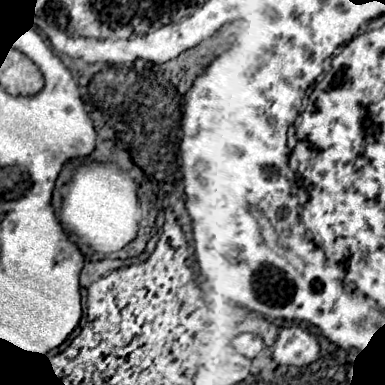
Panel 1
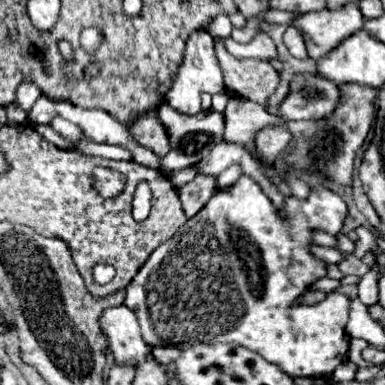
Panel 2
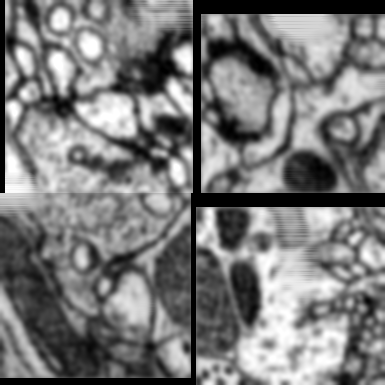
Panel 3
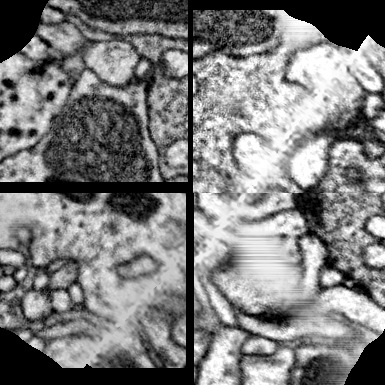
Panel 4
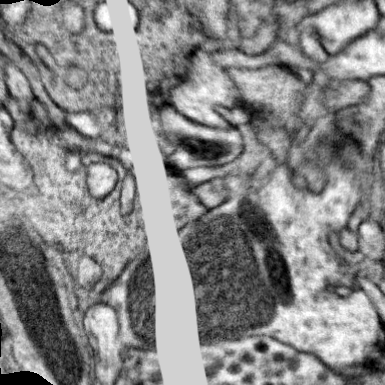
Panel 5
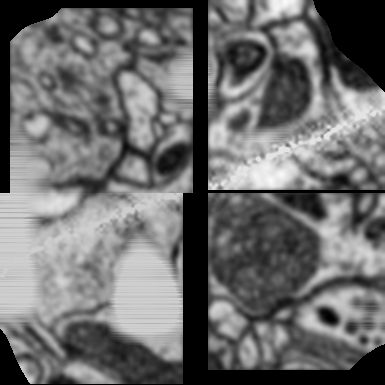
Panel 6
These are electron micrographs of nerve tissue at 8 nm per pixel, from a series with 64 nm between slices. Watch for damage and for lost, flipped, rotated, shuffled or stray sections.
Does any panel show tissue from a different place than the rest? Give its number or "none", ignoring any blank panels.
1

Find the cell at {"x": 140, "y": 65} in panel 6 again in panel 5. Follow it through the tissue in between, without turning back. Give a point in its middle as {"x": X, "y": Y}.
{"x": 269, "y": 90}

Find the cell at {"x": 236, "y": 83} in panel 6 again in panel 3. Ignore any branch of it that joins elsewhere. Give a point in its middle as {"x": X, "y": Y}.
{"x": 345, "y": 130}

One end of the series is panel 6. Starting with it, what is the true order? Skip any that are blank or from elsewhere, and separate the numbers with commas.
6, 2, 5, 4, 3

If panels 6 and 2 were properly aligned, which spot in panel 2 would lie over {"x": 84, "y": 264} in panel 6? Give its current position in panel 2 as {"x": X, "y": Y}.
{"x": 66, "y": 203}

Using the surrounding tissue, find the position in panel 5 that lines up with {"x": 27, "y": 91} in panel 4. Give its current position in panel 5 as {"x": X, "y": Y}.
{"x": 221, "y": 378}

